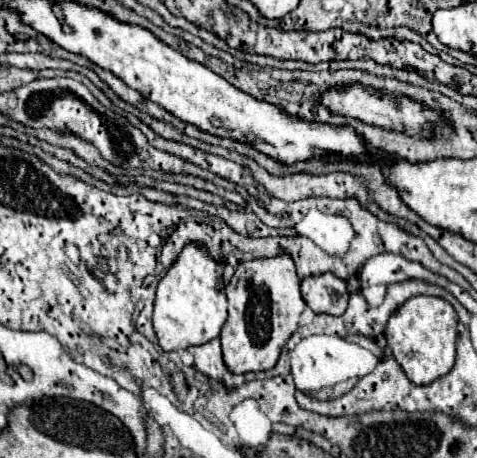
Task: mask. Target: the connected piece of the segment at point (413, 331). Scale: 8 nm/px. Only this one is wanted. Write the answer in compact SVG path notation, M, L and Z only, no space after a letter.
M433 296L409 298L389 318L385 336L393 358L399 362L405 376L417 386L431 384L433 380L445 376L455 364L457 314L453 306L441 298L433 298Z

